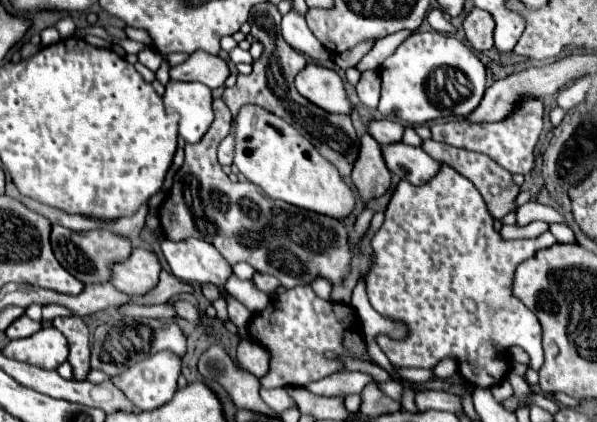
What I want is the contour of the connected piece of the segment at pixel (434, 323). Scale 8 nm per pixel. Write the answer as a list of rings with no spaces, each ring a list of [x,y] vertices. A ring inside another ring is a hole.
[[[442,165],[442,169],[438,171],[438,175],[434,175],[428,183],[424,183],[424,185],[412,185],[412,183],[408,183],[408,181],[400,181],[400,185],[396,187],[396,191],[394,191],[394,195],[392,195],[392,199],[390,199],[390,203],[388,203],[388,209],[386,209],[386,219],[384,219],[384,223],[382,223],[382,227],[376,231],[376,235],[372,237],[372,265],[370,265],[370,271],[366,276],[366,287],[368,287],[368,299],[370,299],[370,305],[378,311],[378,313],[382,313],[382,315],[386,315],[386,317],[392,317],[392,319],[402,319],[408,327],[410,327],[410,333],[408,333],[408,337],[404,339],[404,341],[392,341],[392,339],[388,339],[385,335],[376,336],[376,343],[380,345],[380,349],[386,353],[386,357],[390,359],[390,363],[394,365],[394,367],[422,367],[422,369],[434,369],[440,361],[444,361],[444,359],[454,359],[456,363],[458,363],[458,373],[460,373],[460,377],[468,383],[468,385],[472,385],[472,387],[484,387],[484,389],[490,389],[490,387],[494,387],[494,385],[498,385],[498,383],[502,383],[504,379],[506,379],[506,375],[508,375],[508,371],[510,371],[510,359],[508,359],[508,349],[510,347],[514,347],[514,345],[518,345],[518,347],[522,347],[524,351],[528,351],[528,355],[530,355],[530,367],[534,369],[534,371],[538,371],[540,367],[542,367],[542,363],[544,363],[544,351],[542,351],[542,345],[540,345],[540,335],[542,335],[542,329],[540,329],[540,323],[538,323],[538,319],[534,317],[534,313],[512,293],[512,283],[514,283],[514,269],[524,261],[524,259],[528,259],[528,257],[532,257],[536,251],[540,251],[540,249],[546,249],[546,247],[552,247],[554,243],[558,243],[556,241],[556,237],[550,233],[550,231],[546,231],[546,233],[542,233],[542,235],[538,235],[538,237],[534,237],[534,239],[514,239],[514,241],[510,241],[510,239],[502,239],[502,235],[494,229],[494,217],[488,213],[488,207],[486,207],[486,203],[484,203],[484,199],[482,199],[482,195],[478,193],[478,189],[474,187],[474,183],[470,183],[470,179],[466,179],[466,177],[462,177],[458,171],[454,171],[454,169],[450,169],[448,165]],[[434,227],[444,227],[444,229],[438,229],[438,235],[442,235],[444,239],[442,241],[436,241],[434,239]]]

